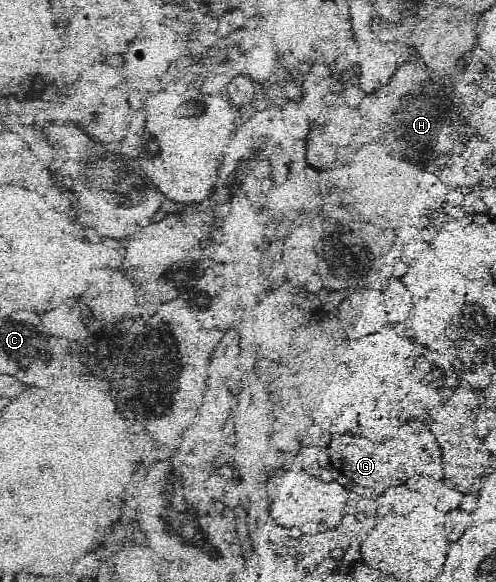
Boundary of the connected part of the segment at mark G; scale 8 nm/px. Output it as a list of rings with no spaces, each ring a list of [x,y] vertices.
[[[419,421],[401,425],[395,437],[383,443],[373,443],[365,437],[351,437],[351,435],[333,437],[329,447],[329,459],[343,487],[347,487],[357,495],[371,495],[373,499],[377,499],[389,487],[405,483],[411,475],[427,475],[429,479],[435,481],[443,479],[441,449],[435,443],[431,431]]]

